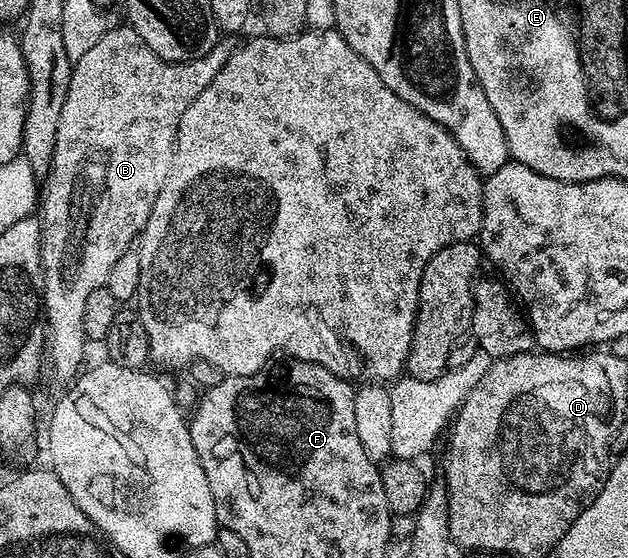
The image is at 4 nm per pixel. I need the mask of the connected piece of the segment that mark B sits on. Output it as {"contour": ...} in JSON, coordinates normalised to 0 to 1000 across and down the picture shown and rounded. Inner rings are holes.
{"contour":[[[174,48],[172,57],[116,113],[111,161],[99,190],[99,211],[92,211],[83,303],[67,330],[67,378],[61,392],[70,471],[70,636],[75,665],[83,665],[96,681],[113,683],[129,665],[134,588],[137,595],[137,561],[148,536],[145,530],[170,511],[175,477],[182,477],[182,470],[212,443],[213,432],[228,416],[239,376],[271,312],[283,219],[290,219],[296,190],[303,190],[303,183],[309,183],[309,176],[334,154],[341,133],[354,125],[373,91],[373,79],[363,73],[368,70],[357,68],[322,104],[272,115],[252,104],[252,97],[245,97],[245,90],[220,68],[213,52],[196,48]]]}

